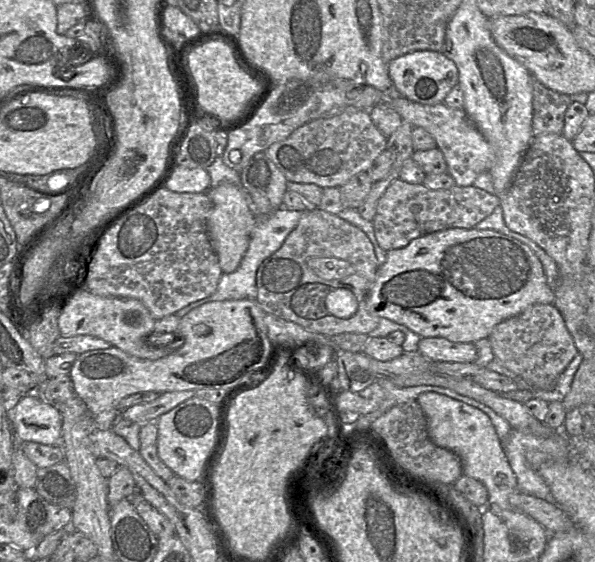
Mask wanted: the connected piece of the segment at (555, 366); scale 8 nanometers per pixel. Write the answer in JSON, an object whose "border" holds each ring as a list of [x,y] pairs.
{"border":[[[535,304],[522,313],[503,320],[493,328],[487,339],[491,343],[494,358],[501,360],[516,375],[540,390],[554,389],[562,372],[579,353],[560,311],[553,304]]]}

